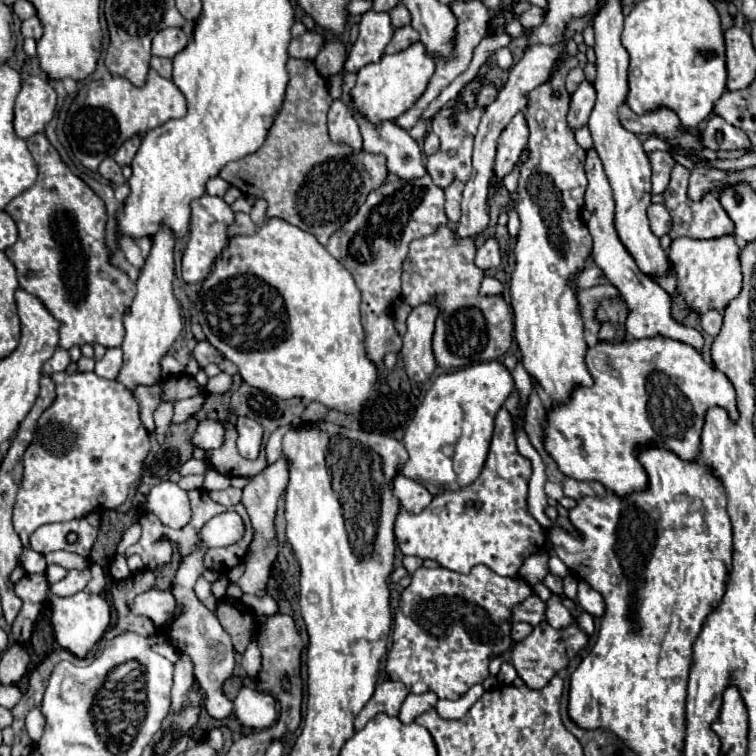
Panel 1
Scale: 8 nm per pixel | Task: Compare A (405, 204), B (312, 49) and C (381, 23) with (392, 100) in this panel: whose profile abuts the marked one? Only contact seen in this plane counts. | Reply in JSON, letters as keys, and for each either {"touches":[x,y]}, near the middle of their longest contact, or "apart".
{"A":"apart","B":"apart","C":{"touches":[370,62]}}

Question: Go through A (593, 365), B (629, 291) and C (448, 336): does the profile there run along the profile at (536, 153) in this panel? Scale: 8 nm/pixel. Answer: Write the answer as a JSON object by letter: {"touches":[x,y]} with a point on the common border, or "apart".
{"A":{"touches":[580,385]},"B":{"touches":[586,178]},"C":{"touches":[513,319]}}

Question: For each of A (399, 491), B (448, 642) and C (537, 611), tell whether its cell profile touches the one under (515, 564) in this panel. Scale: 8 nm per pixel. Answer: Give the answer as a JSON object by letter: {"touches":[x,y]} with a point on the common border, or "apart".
{"A":{"touches":[420,511]},"B":{"touches":[474,567]},"C":"apart"}

